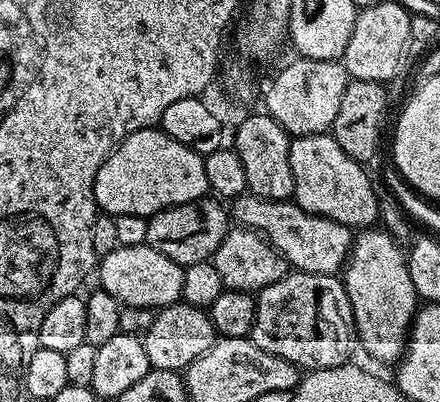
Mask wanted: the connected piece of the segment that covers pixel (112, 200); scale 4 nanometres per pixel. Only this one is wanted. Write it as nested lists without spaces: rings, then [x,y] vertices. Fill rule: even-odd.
[[[140,126],[125,135],[122,143],[116,145],[114,151],[102,162],[94,182],[94,198],[97,209],[101,213],[111,214],[113,217],[122,214],[134,214],[145,218],[182,202],[200,200],[208,192],[206,182],[206,166],[204,157],[194,150],[182,146],[182,142],[174,142],[156,126]]]

